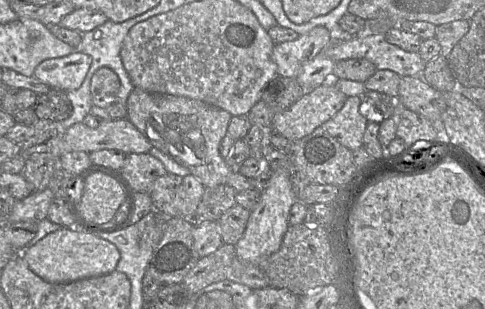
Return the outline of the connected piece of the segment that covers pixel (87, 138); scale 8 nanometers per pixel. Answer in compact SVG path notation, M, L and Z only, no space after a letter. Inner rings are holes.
M126 118L103 121L97 128L76 123L66 130L58 145L49 153L58 162L63 154L73 151L91 153L109 149L129 155L149 153L152 148L144 135Z

